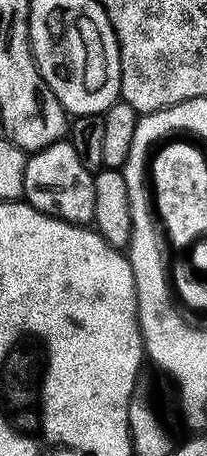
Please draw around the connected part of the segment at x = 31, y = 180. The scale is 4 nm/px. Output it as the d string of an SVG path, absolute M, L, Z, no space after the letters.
M62 138L54 145L46 145L46 149L33 151L27 156L23 202L38 209L38 213L46 213L67 223L91 224L95 217L93 176L93 172L82 165L74 145Z

